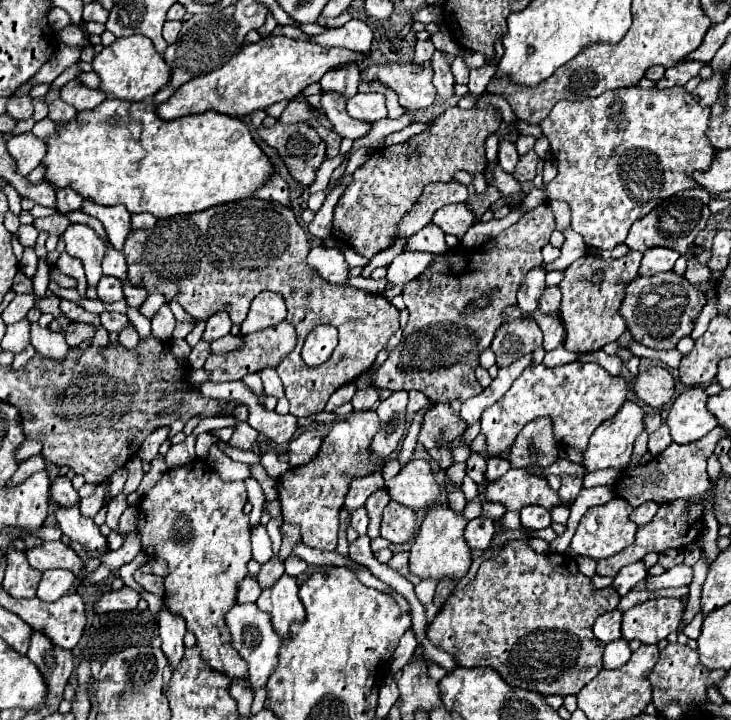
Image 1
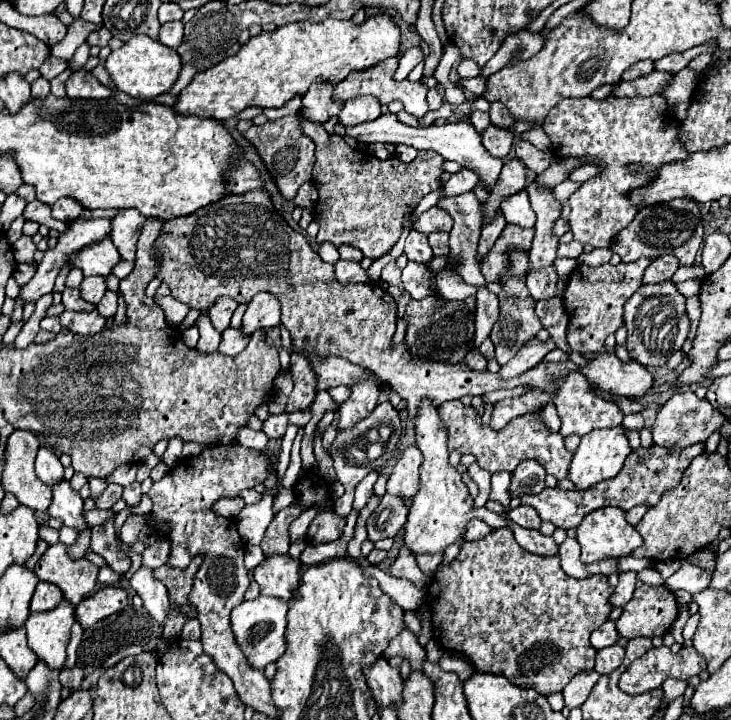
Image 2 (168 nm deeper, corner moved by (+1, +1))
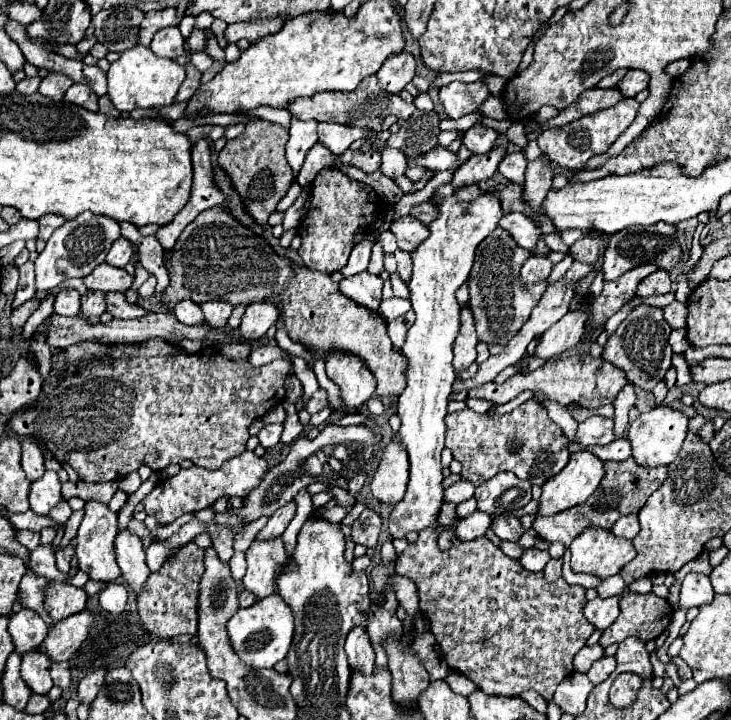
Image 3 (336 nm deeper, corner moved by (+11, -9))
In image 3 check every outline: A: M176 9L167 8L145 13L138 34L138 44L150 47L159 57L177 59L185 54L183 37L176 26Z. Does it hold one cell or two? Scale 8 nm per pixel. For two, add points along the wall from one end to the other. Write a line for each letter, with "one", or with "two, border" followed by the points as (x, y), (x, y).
A: two, border (175, 26), (162, 27), (150, 40), (150, 46)

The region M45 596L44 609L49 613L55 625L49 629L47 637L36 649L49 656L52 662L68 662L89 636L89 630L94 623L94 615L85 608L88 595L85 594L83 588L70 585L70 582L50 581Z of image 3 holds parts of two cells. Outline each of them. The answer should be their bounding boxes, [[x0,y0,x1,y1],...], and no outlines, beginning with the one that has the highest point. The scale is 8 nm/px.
[[44,581,88,622],[36,608,94,662]]

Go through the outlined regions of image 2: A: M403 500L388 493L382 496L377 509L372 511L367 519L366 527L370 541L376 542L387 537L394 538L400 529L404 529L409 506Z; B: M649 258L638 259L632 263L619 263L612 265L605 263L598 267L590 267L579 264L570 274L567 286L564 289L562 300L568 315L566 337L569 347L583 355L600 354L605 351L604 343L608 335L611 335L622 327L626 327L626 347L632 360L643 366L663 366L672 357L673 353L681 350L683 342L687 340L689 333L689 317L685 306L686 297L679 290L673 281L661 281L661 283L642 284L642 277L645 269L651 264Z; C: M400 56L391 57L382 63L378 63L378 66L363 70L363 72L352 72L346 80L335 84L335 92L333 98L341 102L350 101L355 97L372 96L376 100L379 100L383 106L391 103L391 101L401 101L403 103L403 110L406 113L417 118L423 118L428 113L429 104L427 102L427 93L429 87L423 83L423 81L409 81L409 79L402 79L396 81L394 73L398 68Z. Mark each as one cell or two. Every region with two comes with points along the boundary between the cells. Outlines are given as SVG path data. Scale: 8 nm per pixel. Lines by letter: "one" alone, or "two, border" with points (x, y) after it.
A: one
B: two, border (642, 284), (623, 306), (622, 318), (624, 324)
C: one

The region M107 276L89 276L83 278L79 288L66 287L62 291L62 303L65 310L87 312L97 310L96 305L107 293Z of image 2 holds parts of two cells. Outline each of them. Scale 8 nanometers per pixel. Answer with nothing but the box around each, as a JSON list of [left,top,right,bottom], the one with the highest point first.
[[79,275,107,305],[62,287,97,312]]

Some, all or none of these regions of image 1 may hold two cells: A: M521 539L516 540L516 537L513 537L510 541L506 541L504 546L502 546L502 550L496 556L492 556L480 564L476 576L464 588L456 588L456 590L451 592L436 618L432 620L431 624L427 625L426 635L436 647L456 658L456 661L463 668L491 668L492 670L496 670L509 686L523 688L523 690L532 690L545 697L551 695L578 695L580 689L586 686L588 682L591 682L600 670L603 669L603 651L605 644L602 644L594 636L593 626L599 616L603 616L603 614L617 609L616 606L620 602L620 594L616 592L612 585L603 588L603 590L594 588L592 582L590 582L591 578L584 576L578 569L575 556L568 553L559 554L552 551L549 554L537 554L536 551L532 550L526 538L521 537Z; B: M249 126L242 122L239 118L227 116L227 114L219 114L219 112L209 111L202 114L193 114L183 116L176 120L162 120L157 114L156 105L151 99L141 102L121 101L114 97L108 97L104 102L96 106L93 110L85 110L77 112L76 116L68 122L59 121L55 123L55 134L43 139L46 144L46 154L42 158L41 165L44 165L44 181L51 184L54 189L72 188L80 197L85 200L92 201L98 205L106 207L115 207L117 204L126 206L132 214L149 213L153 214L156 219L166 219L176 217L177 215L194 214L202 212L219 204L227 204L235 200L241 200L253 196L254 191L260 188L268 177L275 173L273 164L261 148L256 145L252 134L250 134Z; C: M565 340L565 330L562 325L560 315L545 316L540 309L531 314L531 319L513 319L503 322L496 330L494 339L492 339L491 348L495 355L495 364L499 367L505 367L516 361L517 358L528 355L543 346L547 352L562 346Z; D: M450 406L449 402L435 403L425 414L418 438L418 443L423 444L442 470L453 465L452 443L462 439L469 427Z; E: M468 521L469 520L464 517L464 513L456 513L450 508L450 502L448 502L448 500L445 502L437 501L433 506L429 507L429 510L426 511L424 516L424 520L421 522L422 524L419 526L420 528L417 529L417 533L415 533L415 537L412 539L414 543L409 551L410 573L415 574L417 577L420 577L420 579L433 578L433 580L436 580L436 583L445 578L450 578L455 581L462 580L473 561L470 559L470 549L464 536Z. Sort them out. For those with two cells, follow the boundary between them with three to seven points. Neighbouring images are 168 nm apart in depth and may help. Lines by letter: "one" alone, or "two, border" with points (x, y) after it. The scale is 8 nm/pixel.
A: one
B: one
C: two, border (531, 319), (541, 331), (542, 345)
D: one
E: one

